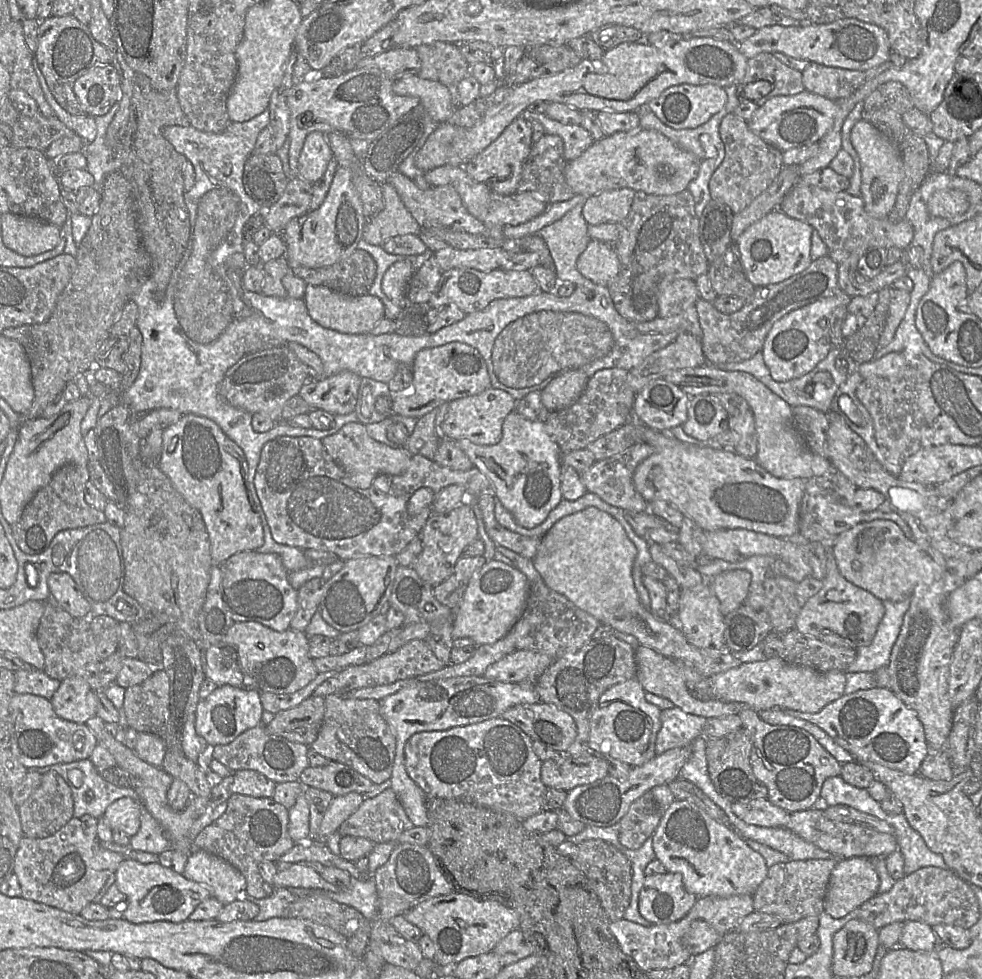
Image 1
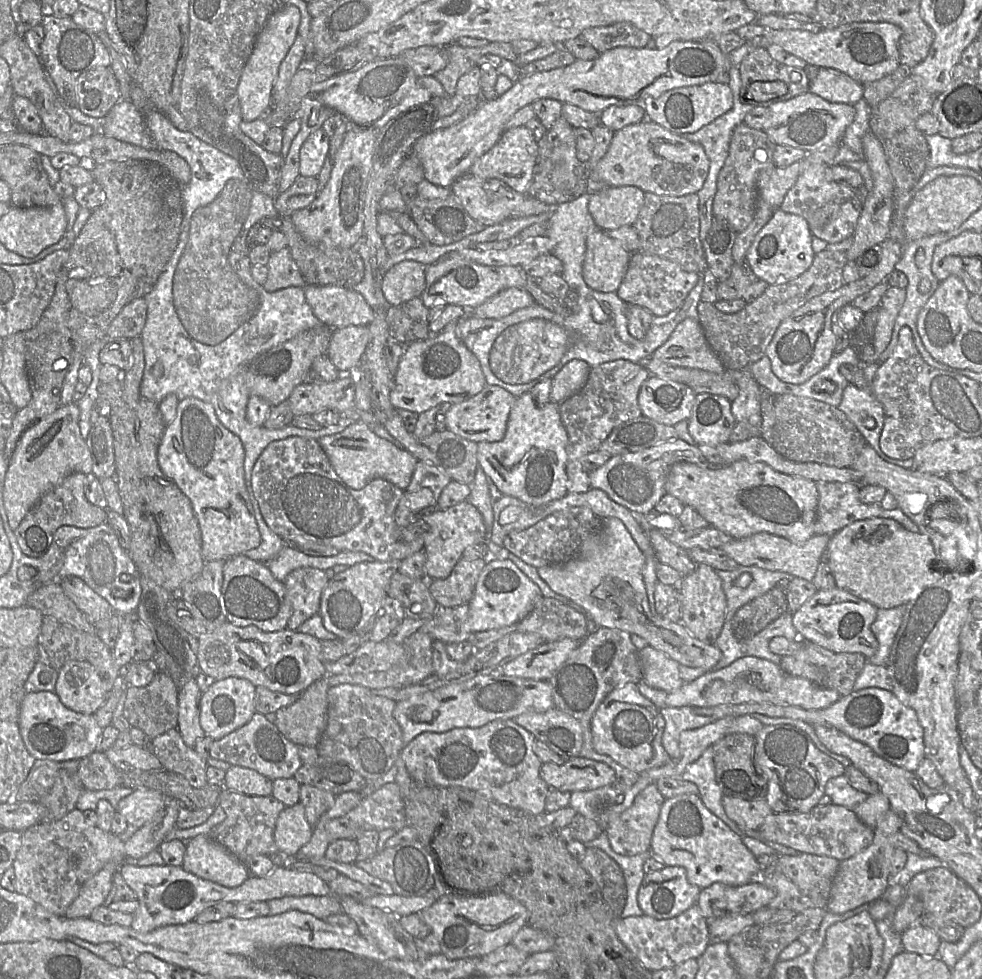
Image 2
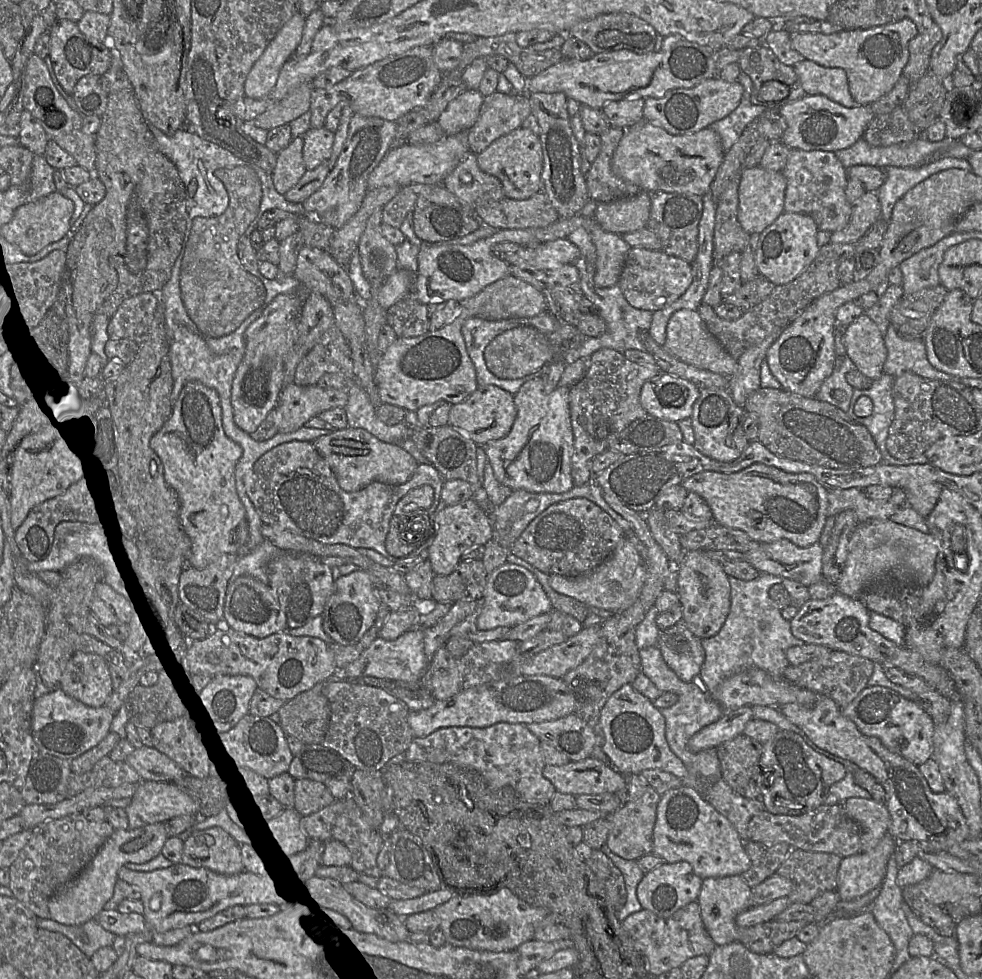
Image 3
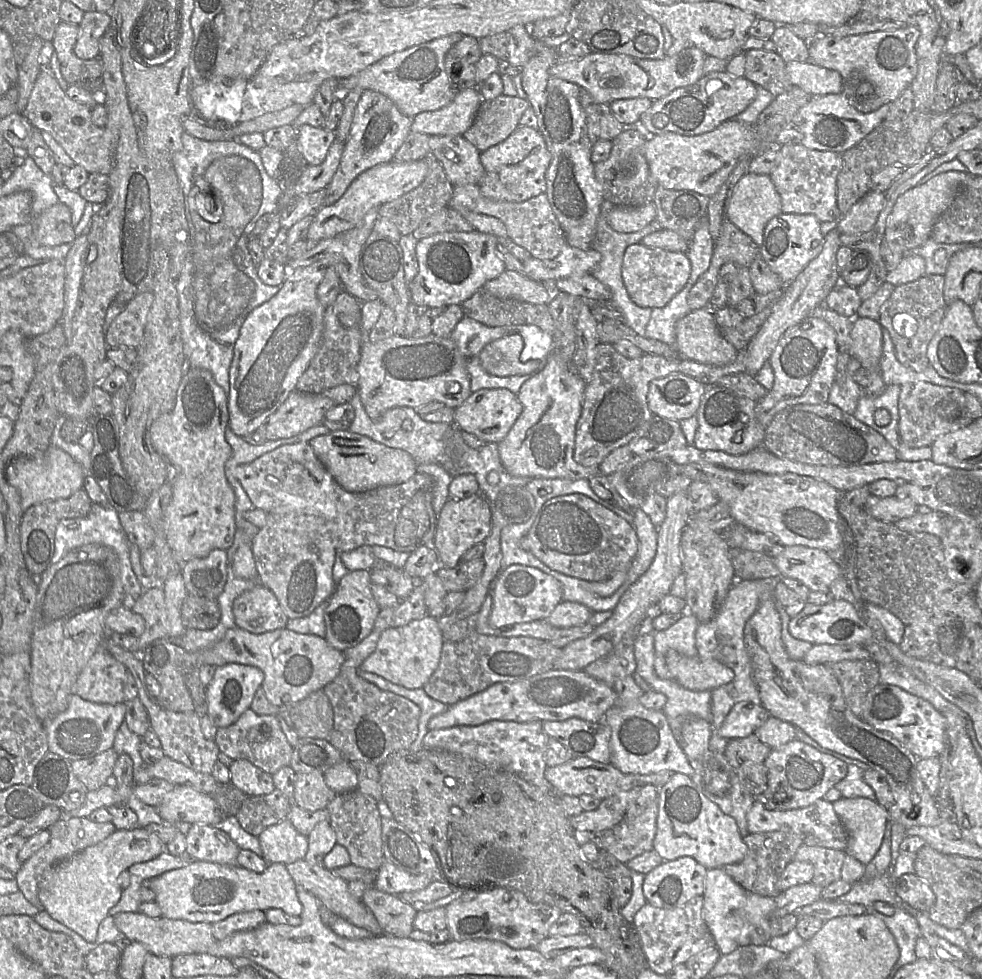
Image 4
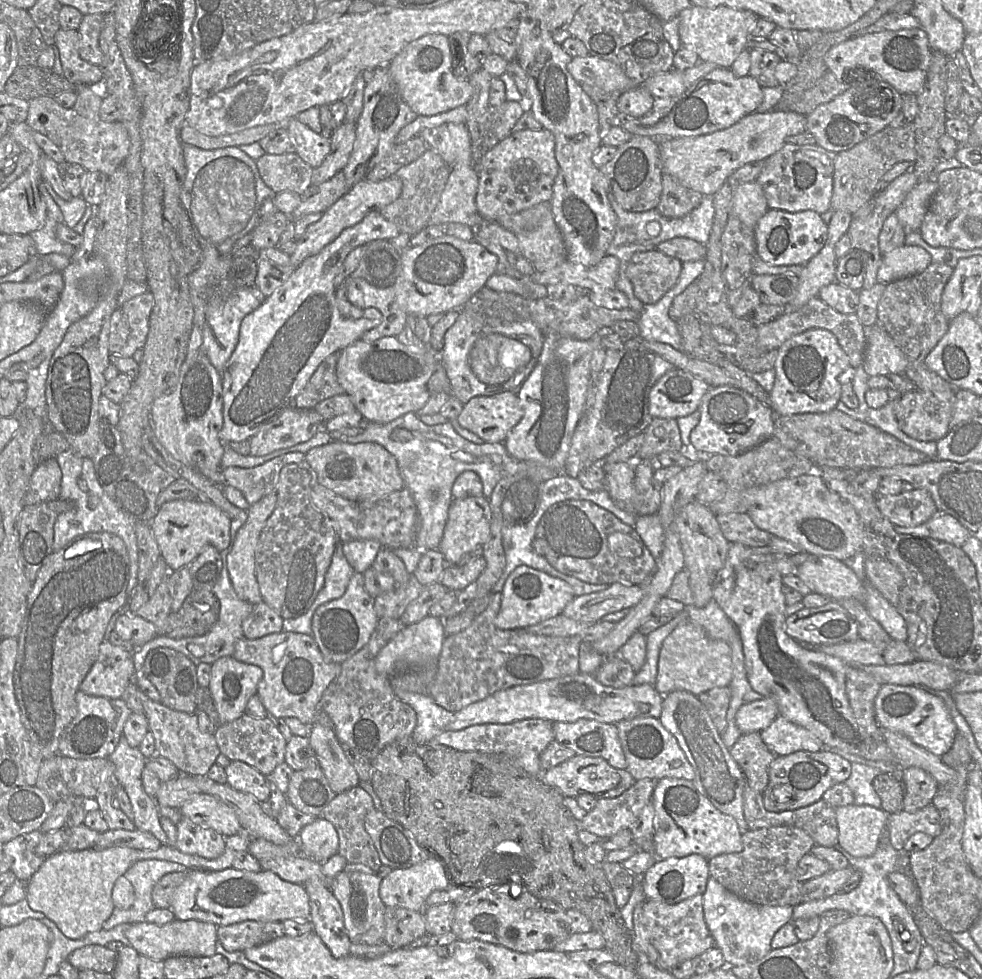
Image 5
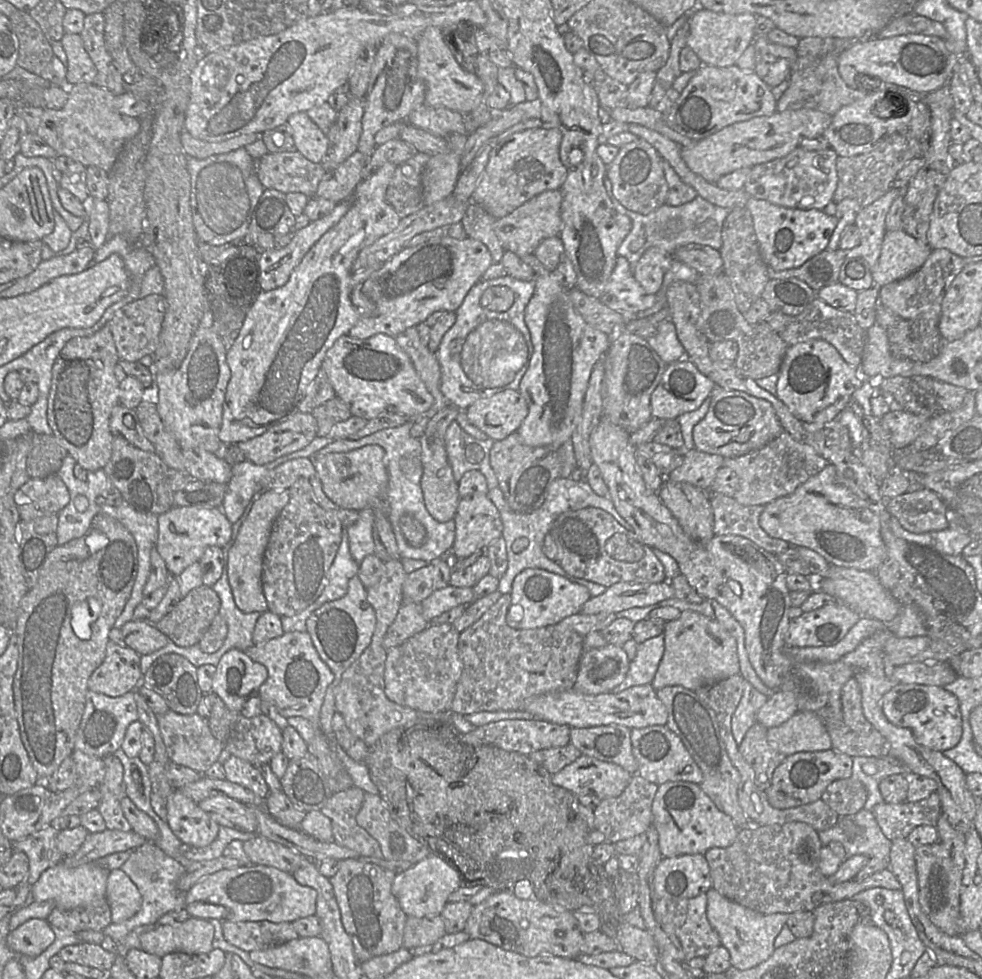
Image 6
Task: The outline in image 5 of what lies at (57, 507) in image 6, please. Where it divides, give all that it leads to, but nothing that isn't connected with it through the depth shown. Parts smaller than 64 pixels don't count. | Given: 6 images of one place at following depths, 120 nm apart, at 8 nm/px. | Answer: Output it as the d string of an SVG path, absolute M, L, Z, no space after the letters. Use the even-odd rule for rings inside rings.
M49 458L38 464L24 496L24 506L59 499L61 480L62 473L55 458Z

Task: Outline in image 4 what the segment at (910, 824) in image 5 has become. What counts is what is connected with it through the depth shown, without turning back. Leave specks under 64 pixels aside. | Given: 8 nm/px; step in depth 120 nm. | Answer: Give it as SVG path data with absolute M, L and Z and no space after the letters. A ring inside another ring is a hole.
M943 821L937 826L913 826L906 836L919 836L927 845L945 855L957 852L957 840L963 838L956 822Z

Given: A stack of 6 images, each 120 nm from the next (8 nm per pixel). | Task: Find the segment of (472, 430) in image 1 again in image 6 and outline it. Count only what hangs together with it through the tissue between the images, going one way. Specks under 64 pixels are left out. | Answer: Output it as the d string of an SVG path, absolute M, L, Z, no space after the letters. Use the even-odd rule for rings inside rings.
M507 389L475 401L466 409L471 424L498 441L516 432L528 415L528 404L519 390Z

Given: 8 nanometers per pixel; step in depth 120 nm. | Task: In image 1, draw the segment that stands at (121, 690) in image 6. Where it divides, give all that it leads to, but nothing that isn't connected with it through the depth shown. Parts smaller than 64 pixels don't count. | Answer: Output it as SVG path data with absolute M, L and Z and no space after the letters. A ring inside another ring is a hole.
M71 676L61 681L50 702L60 718L85 724L97 711L97 692L79 676Z

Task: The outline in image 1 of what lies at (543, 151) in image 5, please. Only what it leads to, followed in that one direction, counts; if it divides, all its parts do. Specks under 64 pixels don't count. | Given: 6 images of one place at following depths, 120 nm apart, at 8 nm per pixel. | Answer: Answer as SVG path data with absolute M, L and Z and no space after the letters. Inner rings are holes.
M519 116L488 147L464 165L465 171L472 179L486 184L493 192L501 195L514 194L517 192L523 163L533 144L529 121Z

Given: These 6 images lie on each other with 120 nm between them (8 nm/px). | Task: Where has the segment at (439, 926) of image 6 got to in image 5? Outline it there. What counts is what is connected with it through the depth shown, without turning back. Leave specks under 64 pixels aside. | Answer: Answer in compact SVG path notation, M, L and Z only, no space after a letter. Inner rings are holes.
M386 907L384 919L384 943L392 949L407 947L408 944L426 934L423 912Z

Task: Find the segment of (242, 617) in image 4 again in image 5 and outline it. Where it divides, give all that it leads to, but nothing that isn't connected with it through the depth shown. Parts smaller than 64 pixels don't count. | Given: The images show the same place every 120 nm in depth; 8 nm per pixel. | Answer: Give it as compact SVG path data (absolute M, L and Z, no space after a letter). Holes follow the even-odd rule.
M264 601L254 605L250 615L243 621L244 637L257 639L282 631L283 618Z

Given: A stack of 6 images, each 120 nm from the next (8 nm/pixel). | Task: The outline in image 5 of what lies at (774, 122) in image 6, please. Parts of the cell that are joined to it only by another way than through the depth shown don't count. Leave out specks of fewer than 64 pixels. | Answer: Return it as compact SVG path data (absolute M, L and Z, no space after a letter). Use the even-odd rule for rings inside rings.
M773 109L764 113L753 112L732 126L710 134L661 139L662 173L670 174L687 188L705 196L713 196L737 169L747 163L764 161L785 145L787 137L805 131L805 115Z

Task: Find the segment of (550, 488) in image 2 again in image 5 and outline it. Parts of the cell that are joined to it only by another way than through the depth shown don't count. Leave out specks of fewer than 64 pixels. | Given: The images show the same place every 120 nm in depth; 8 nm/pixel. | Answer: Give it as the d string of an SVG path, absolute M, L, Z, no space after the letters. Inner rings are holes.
M544 335L537 363L517 393L524 415L503 442L510 456L563 472L574 431L585 409L593 349L590 339Z

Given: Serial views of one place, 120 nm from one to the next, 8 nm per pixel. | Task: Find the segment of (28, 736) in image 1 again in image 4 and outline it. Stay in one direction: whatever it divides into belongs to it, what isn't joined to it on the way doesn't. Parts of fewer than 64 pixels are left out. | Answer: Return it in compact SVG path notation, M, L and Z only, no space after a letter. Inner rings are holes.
M71 694L68 707L50 721L44 723L48 751L69 761L93 757L113 747L114 738L125 720L125 703L97 704Z

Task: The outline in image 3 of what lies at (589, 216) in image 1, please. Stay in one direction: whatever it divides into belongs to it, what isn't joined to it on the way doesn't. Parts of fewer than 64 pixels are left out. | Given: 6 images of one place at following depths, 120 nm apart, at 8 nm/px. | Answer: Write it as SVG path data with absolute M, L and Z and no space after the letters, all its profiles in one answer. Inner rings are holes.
M643 190L630 197L599 202L594 218L605 231L623 235L646 227L650 210L650 196Z

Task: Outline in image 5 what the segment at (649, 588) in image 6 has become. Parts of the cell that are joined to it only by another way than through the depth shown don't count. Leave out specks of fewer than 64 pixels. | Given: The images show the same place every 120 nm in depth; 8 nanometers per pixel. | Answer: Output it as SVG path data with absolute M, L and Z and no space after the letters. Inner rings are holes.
M615 582L603 591L575 596L562 614L574 620L596 623L606 614L632 608L642 597L639 585Z

